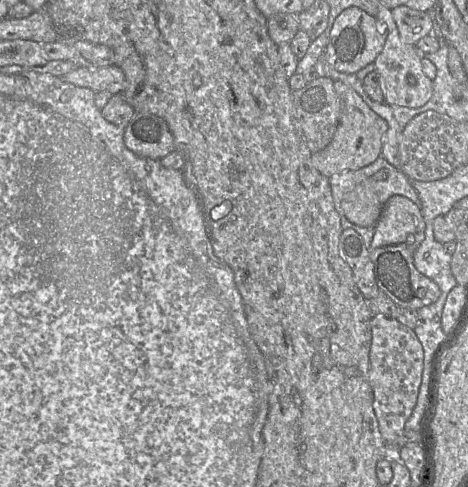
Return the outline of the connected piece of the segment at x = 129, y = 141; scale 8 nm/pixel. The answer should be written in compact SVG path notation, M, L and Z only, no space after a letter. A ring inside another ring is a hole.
M134 112L124 129L124 142L133 153L153 160L176 150L174 135L166 121L146 112Z

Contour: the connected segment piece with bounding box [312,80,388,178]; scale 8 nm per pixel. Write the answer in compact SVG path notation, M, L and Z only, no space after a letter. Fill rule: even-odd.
M338 80L333 81L333 85L340 100L339 124L328 146L312 153L313 165L328 178L373 163L381 155L382 137L388 129L385 119L373 112L352 87Z

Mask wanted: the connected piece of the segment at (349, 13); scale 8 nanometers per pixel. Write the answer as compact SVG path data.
M349 7L334 20L324 60L337 71L355 74L375 61L383 49L385 39L386 32L375 17L358 7Z

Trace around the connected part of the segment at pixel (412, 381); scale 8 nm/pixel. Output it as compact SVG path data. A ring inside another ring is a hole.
M378 314L371 321L369 383L373 390L373 408L379 428L388 446L398 447L398 439L405 431L407 420L417 404L424 367L424 351L414 329L397 319Z

